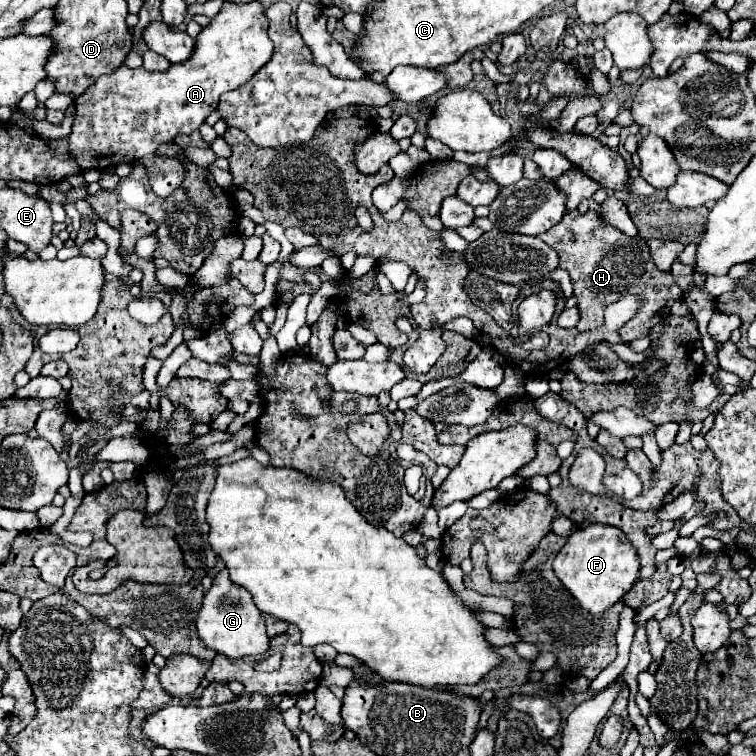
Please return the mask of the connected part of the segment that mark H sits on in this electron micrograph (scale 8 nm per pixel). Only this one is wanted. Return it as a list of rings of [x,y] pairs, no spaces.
[[[568,211],[566,217],[558,225],[542,233],[540,239],[548,243],[554,251],[558,251],[560,267],[570,273],[580,309],[580,321],[576,325],[580,331],[600,327],[604,323],[604,309],[620,295],[642,293],[642,311],[620,331],[620,337],[626,343],[642,339],[650,335],[652,327],[656,327],[668,315],[672,303],[682,297],[682,289],[674,283],[672,275],[668,271],[660,271],[654,265],[648,243],[642,241],[642,237],[626,237],[622,231],[600,221],[594,211]]]

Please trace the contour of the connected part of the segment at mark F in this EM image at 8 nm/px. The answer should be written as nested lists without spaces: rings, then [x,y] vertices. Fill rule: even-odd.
[[[590,523],[590,527],[578,529],[568,537],[566,545],[554,559],[554,573],[576,597],[582,609],[598,615],[618,603],[622,595],[632,589],[632,585],[640,579],[640,563],[634,545],[628,541],[622,529]]]

